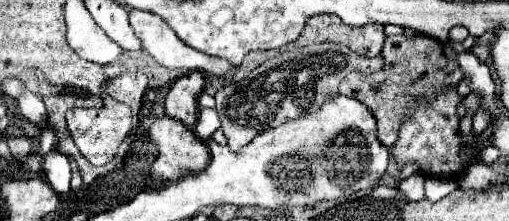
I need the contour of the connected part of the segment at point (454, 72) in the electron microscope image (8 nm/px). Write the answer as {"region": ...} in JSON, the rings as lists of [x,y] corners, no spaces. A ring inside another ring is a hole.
{"region":[[[389,35],[385,37],[383,47],[383,69],[379,73],[371,73],[371,77],[359,75],[359,71],[347,75],[339,85],[339,95],[353,97],[367,105],[377,119],[377,135],[385,147],[391,147],[397,141],[399,121],[403,119],[411,97],[431,95],[437,85],[457,85],[463,79],[463,71],[459,63],[453,59],[445,59],[443,45],[427,35]]]}

